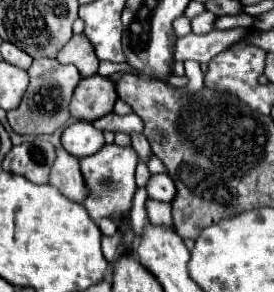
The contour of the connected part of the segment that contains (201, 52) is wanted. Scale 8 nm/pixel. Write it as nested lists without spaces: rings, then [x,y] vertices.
[[[231,29],[231,31],[211,31],[207,35],[185,35],[183,39],[177,39],[175,47],[175,61],[187,61],[193,59],[197,63],[209,63],[215,55],[225,51],[225,47],[231,47],[233,43],[241,41],[245,35],[245,29]]]

